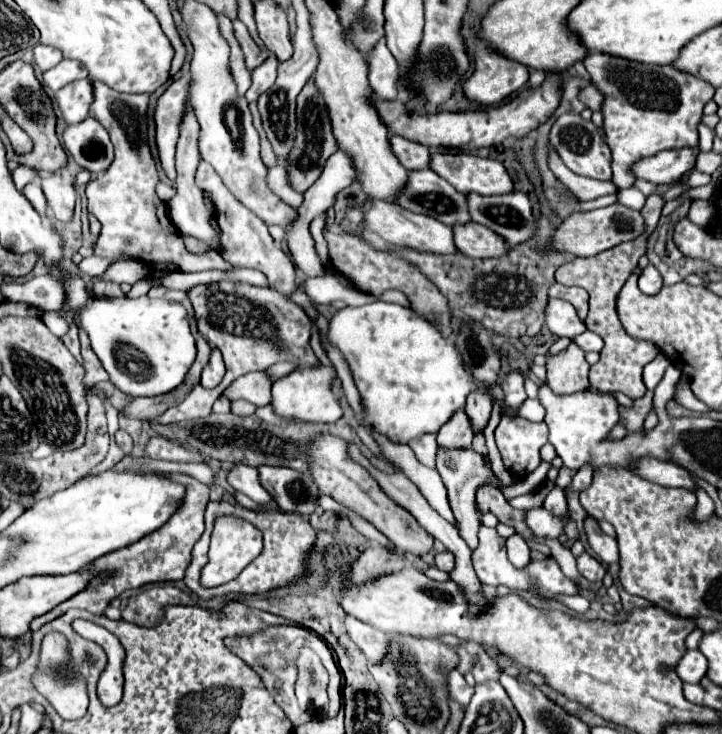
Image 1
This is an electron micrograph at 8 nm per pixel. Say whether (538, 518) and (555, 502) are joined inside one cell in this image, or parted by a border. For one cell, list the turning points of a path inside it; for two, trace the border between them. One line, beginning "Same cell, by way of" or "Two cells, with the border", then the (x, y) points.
Two cells, with the border (543, 508), (549, 511), (549, 513), (551, 513), (553, 517), (564, 519), (567, 521)

